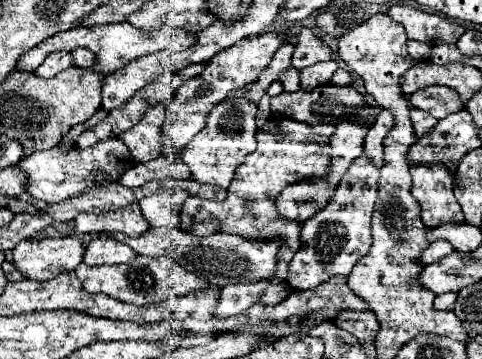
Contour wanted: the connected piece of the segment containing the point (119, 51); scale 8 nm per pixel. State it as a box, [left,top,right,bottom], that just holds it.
[17,22,197,74]

